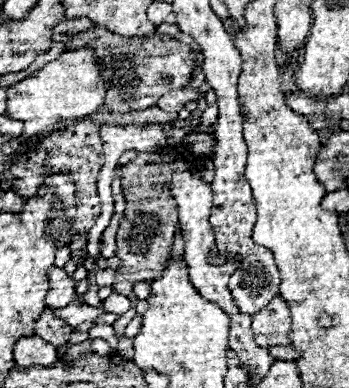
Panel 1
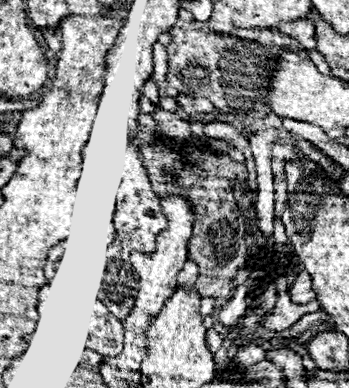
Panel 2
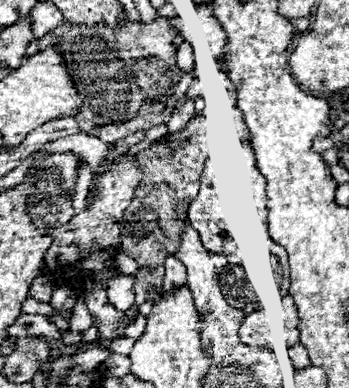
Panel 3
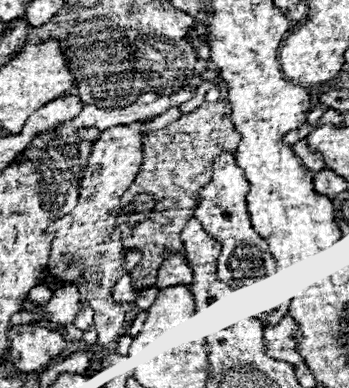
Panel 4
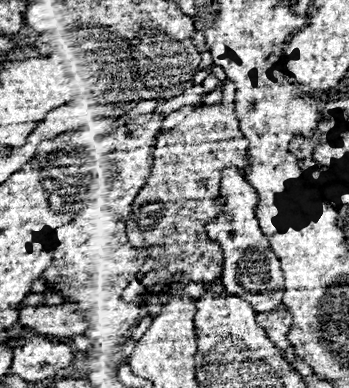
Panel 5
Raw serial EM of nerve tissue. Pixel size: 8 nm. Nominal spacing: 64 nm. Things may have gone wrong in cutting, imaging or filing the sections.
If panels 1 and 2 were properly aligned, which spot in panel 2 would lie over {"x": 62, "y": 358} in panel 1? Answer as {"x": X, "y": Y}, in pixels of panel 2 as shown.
{"x": 299, "y": 359}

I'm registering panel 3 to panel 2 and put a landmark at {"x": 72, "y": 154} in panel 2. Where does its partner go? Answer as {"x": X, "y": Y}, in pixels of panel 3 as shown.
{"x": 268, "y": 147}

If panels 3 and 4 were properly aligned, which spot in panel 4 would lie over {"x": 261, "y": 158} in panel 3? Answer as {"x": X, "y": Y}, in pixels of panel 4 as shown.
{"x": 242, "y": 153}

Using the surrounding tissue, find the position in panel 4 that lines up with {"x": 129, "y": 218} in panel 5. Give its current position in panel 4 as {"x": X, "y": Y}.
{"x": 122, "y": 210}

